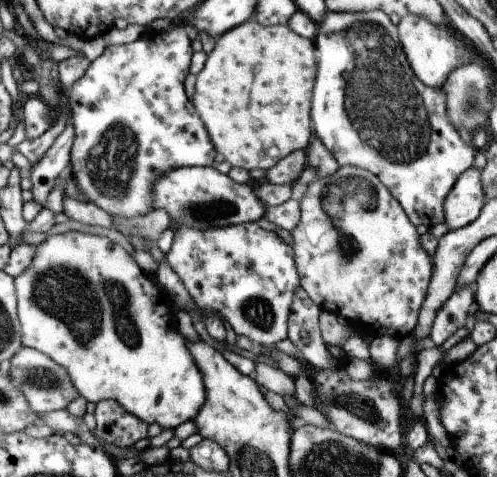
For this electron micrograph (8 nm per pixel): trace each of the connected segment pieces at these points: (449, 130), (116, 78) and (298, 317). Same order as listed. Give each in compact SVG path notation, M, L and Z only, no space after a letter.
M381 11L369 12L325 12L321 22L316 24L316 33L313 38L316 50L316 75L313 83L313 90L311 90L311 104L310 104L310 125L313 126L315 136L321 140L321 144L327 148L327 152L333 155L337 161L337 166L358 166L371 172L379 179L379 182L387 188L391 196L399 203L403 209L405 216L409 222L415 227L423 225L426 227L435 226L443 223L443 200L450 192L451 187L454 186L455 180L464 171L473 164L474 155L477 153L475 148L471 148L467 142L463 142L459 134L453 130L453 126L449 124L447 116L445 116L445 92L441 87L433 88L425 86L422 82L417 80L417 77L403 54L401 44L397 38L397 29L395 25L391 24L387 14Z
M177 23L170 31L157 31L149 36L142 36L139 40L131 44L107 45L105 52L93 61L89 70L83 78L79 78L71 88L62 87L61 95L66 99L67 104L73 108L73 124L75 124L76 137L72 148L70 163L73 164L73 176L79 184L79 188L83 190L83 194L96 204L101 210L109 212L113 216L123 216L123 218L137 218L137 216L145 216L149 212L153 212L153 190L155 190L155 182L177 168L191 167L208 167L213 166L215 158L217 158L217 149L214 141L211 140L210 132L207 130L202 116L197 112L194 101L189 100L187 92L185 92L185 78L189 74L191 68L191 56L193 56L193 46L191 46L191 38L187 34L183 23Z
M302 288L295 292L294 311L290 316L289 339L299 350L302 362L307 362L311 370L335 370L340 365L332 357L322 341L318 314L320 308L305 294Z

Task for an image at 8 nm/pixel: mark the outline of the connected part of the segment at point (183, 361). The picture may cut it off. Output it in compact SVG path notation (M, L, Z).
M67 231L64 234L51 234L37 247L37 256L33 258L33 264L29 270L25 270L21 276L14 278L16 292L18 293L18 313L22 328L22 342L24 347L31 347L51 356L57 364L64 366L74 380L80 394L95 405L102 400L117 400L127 412L135 414L147 424L160 424L164 429L175 430L186 422L195 421L207 402L207 387L203 373L195 362L195 357L189 352L187 338L177 328L177 311L174 296L162 287L156 279L148 274L138 263L136 257L129 254L119 242L111 237L86 234L85 232Z

